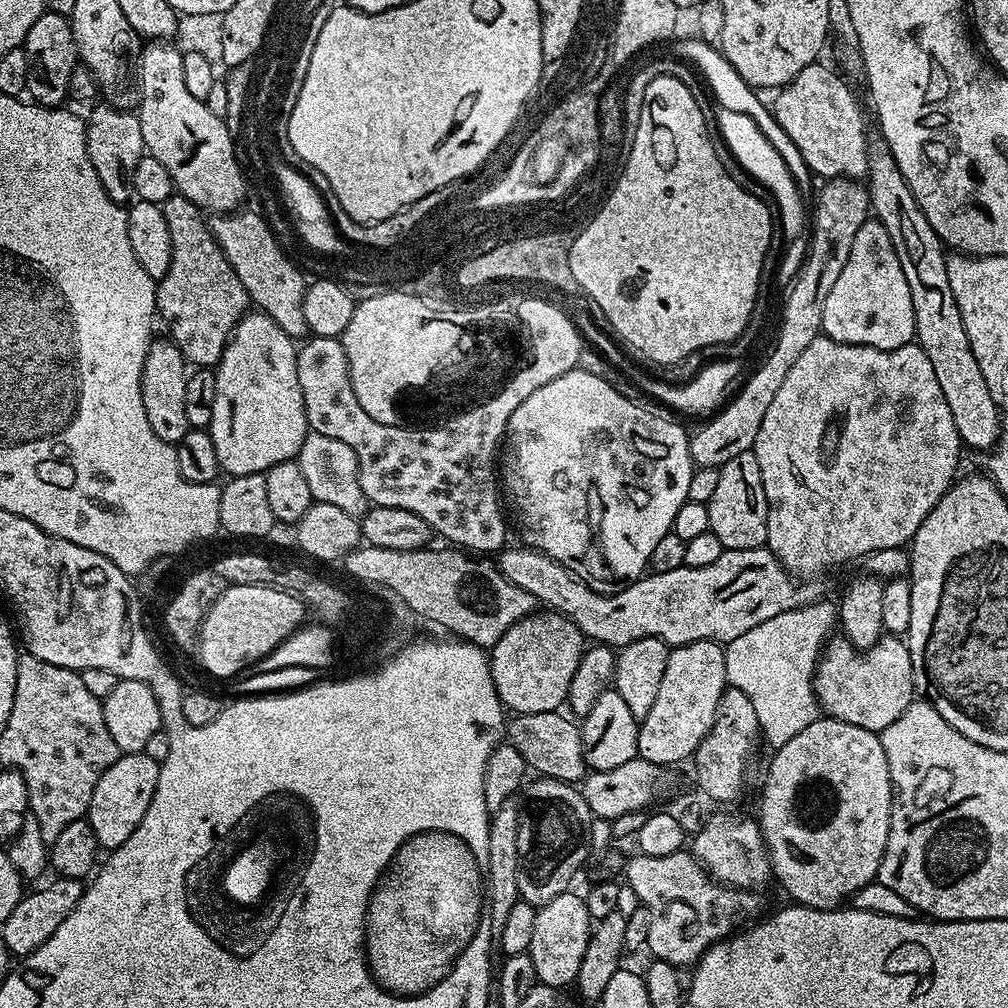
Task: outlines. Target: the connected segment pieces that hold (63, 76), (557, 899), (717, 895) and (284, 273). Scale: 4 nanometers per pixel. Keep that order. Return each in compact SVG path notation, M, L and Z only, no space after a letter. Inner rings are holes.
M46 10L40 15L38 22L30 26L22 47L28 59L27 95L46 108L63 105L69 99L71 75L78 65L71 19L63 12Z
M569 890L550 898L550 902L539 905L534 918L534 935L530 937L527 953L534 962L537 981L546 987L567 989L575 985L582 970L582 958L590 942L594 921L586 910L586 902L581 893Z
M681 850L675 852L674 854L666 854L662 858L654 858L653 856L646 856L643 854L636 854L636 857L629 862L624 868L624 876L628 879L628 888L637 896L639 903L646 909L650 916L650 934L648 935L648 943L646 945L647 951L652 951L651 955L658 960L665 960L671 964L677 966L683 966L683 964L688 964L687 966L695 965L696 961L703 956L705 950L711 946L711 944L717 944L720 940L727 940L729 936L741 931L745 926L751 925L753 922L759 921L761 919L762 913L765 911L764 900L760 897L761 893L759 891L753 890L751 888L732 888L729 884L722 884L718 880L713 880L699 864L696 863L691 851Z
M232 210L227 214L216 214L211 217L210 227L212 237L224 251L225 258L232 269L238 274L238 282L246 290L249 301L259 311L266 313L286 334L294 338L304 338L309 335L306 314L302 310L306 279L296 269L292 256L280 248L279 242L273 235L268 221L259 211L244 212Z

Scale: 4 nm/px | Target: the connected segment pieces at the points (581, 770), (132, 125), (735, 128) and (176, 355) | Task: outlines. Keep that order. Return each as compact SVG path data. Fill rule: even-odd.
M559 711L543 712L533 716L515 717L516 724L508 728L510 743L522 754L529 769L537 768L540 776L554 776L565 782L580 782L588 775L590 769L584 761L584 747L580 737L580 728L575 719L560 716Z
M100 102L86 116L86 150L90 154L90 162L94 162L94 170L98 170L102 190L110 194L115 204L127 205L134 196L134 166L138 166L140 159L146 155L137 113Z
M720 108L715 113L715 118L720 127L718 136L722 144L724 139L724 144L732 151L733 158L772 195L771 203L778 213L779 231L781 228L788 236L798 235L803 228L805 231L806 212L804 216L804 204L800 201L801 189L796 187L786 162L782 162L782 158L778 155L778 150L774 150L770 142L766 142L766 134L762 134L762 130L758 130L758 126L754 126L754 121L746 118L746 114L738 114L734 110Z
M153 339L148 346L148 353L144 359L142 370L142 406L146 406L146 418L150 418L150 426L154 434L167 444L179 445L189 430L186 422L186 382L190 375L189 365L186 363L178 345L171 339Z

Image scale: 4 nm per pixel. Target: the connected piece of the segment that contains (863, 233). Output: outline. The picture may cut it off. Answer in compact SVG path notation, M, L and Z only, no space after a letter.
M868 219L862 226L862 230L854 234L854 246L850 246L850 258L846 266L842 266L842 274L838 274L838 282L834 282L834 290L830 290L826 298L820 327L823 335L843 344L894 350L898 346L913 343L916 323L914 322L914 302L910 302L910 286L906 286L906 274L902 274L902 266L898 262L894 242L890 242L890 234L886 234L886 226L882 226L879 220Z

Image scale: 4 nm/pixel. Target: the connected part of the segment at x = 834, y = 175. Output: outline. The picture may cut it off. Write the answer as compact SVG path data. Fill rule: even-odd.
M817 62L806 66L775 95L777 97L774 102L772 101L773 116L782 126L782 130L798 146L803 161L806 162L813 175L824 176L823 179L826 180L861 179L867 175L868 170L868 130L866 130L864 114L857 98L854 97L853 92L842 78L844 76L841 73L836 74L823 64Z

